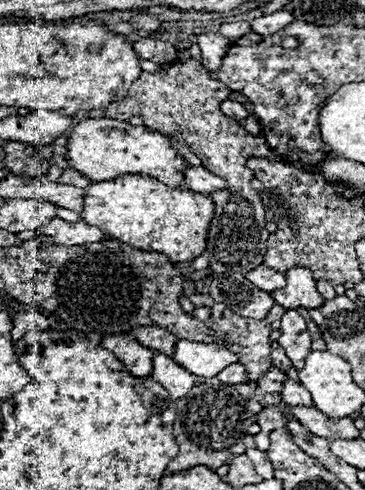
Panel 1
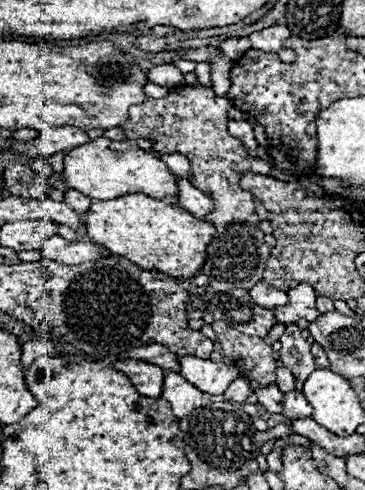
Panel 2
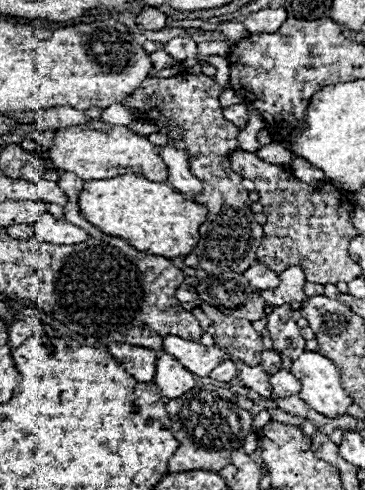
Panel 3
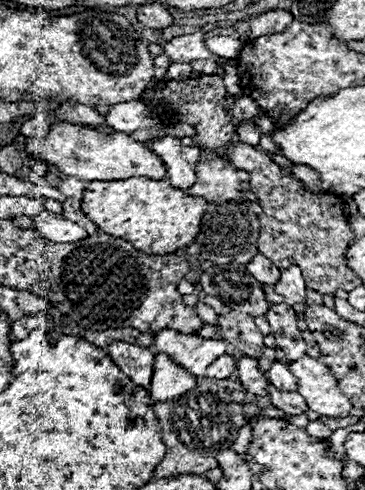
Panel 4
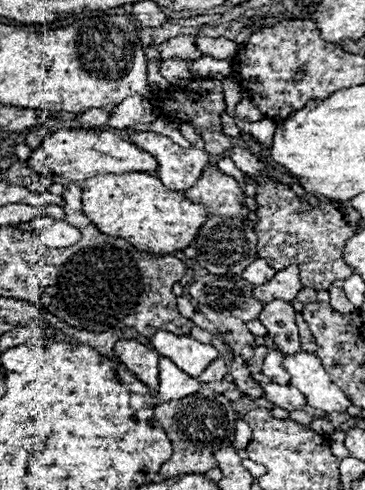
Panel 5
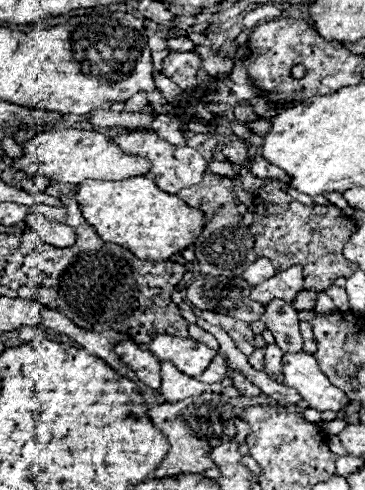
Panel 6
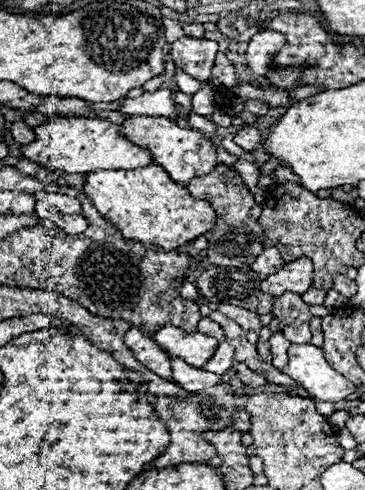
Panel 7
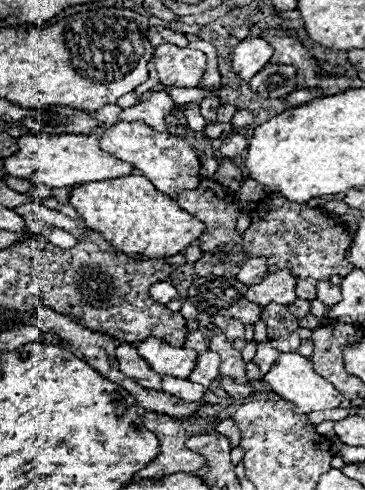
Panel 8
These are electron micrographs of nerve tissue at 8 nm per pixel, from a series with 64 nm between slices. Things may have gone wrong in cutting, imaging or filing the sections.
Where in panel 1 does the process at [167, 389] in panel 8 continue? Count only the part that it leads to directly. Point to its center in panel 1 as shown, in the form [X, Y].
[178, 381]

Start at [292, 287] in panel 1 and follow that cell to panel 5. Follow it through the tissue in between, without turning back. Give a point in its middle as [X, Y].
[285, 286]

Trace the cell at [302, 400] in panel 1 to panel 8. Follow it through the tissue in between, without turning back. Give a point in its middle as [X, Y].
[265, 357]

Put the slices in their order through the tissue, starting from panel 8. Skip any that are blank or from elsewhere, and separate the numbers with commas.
8, 7, 6, 5, 4, 3, 2, 1

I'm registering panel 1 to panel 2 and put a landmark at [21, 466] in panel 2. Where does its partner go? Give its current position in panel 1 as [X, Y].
[14, 447]

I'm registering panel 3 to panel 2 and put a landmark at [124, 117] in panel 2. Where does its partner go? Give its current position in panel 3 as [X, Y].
[120, 97]

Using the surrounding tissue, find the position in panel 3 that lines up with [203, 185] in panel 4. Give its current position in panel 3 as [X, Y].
[202, 193]

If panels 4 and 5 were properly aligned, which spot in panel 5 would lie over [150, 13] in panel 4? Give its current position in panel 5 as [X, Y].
[144, 13]

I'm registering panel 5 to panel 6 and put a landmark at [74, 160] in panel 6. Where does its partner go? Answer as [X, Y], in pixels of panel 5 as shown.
[79, 159]

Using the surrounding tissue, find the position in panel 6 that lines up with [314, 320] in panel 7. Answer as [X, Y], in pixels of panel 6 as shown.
[304, 329]

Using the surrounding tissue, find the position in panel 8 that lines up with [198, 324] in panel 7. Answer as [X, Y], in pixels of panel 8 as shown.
[188, 334]

